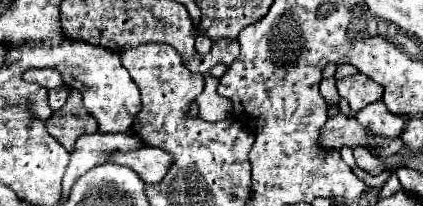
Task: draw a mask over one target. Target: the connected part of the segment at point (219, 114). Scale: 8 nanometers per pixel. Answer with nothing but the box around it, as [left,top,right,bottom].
[195,73,231,121]

